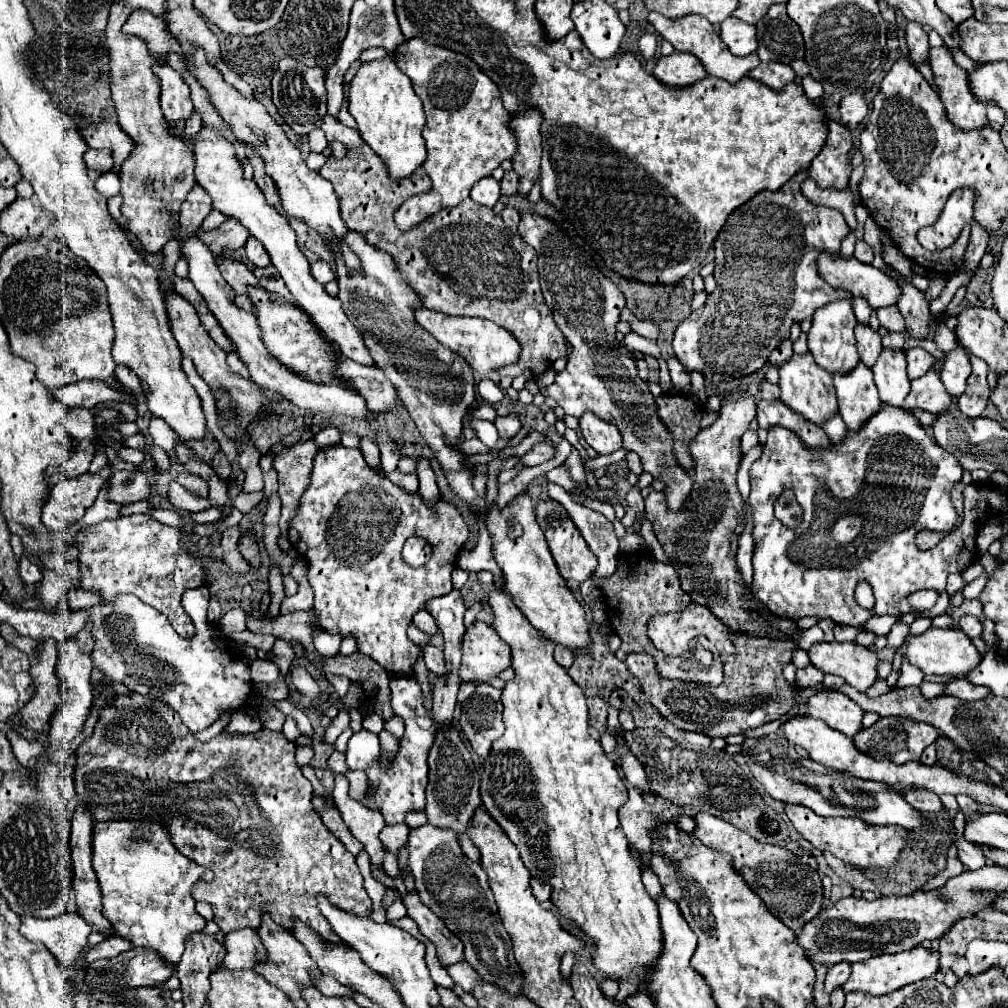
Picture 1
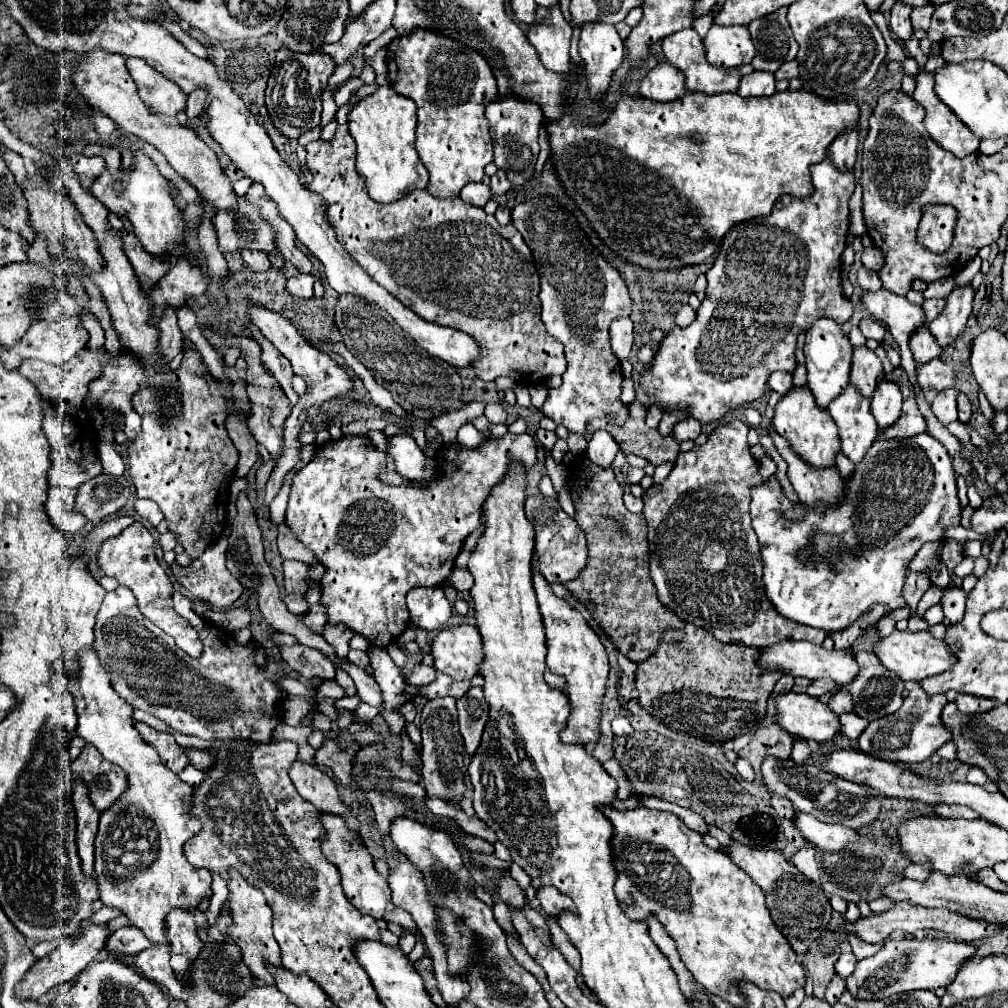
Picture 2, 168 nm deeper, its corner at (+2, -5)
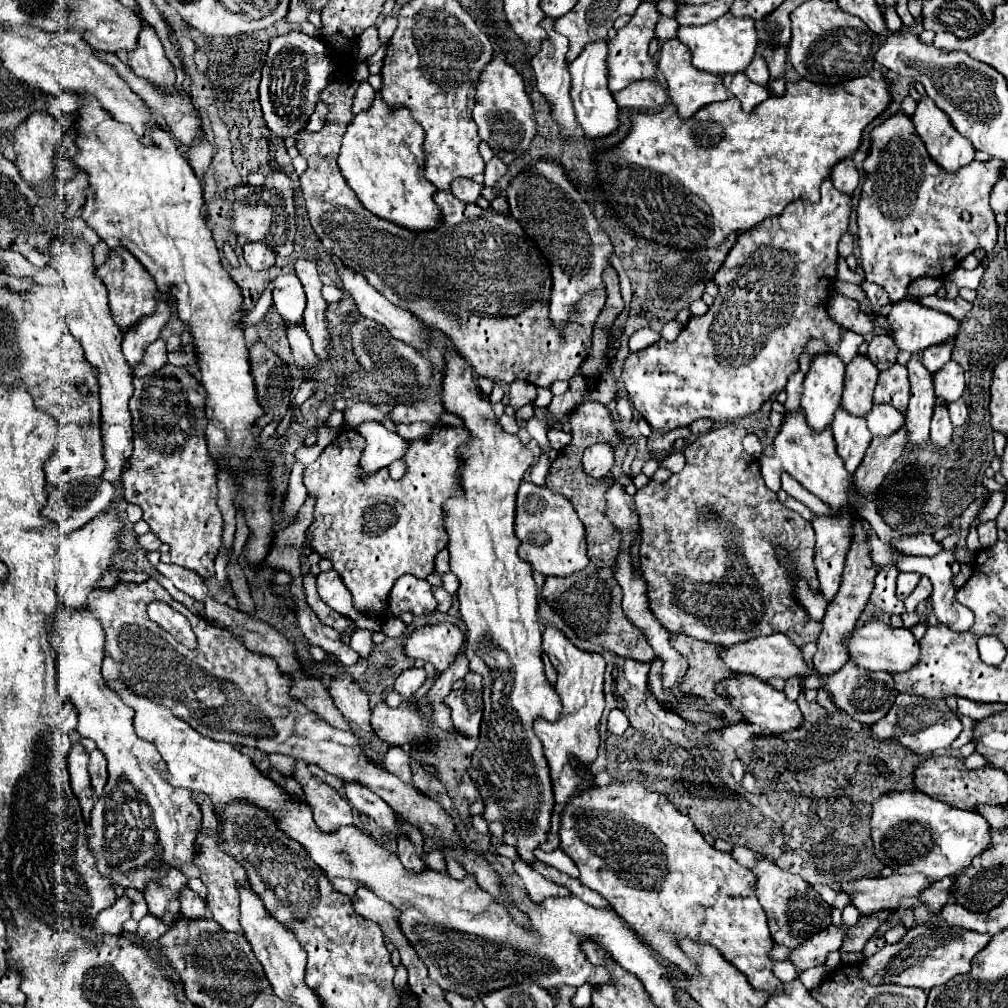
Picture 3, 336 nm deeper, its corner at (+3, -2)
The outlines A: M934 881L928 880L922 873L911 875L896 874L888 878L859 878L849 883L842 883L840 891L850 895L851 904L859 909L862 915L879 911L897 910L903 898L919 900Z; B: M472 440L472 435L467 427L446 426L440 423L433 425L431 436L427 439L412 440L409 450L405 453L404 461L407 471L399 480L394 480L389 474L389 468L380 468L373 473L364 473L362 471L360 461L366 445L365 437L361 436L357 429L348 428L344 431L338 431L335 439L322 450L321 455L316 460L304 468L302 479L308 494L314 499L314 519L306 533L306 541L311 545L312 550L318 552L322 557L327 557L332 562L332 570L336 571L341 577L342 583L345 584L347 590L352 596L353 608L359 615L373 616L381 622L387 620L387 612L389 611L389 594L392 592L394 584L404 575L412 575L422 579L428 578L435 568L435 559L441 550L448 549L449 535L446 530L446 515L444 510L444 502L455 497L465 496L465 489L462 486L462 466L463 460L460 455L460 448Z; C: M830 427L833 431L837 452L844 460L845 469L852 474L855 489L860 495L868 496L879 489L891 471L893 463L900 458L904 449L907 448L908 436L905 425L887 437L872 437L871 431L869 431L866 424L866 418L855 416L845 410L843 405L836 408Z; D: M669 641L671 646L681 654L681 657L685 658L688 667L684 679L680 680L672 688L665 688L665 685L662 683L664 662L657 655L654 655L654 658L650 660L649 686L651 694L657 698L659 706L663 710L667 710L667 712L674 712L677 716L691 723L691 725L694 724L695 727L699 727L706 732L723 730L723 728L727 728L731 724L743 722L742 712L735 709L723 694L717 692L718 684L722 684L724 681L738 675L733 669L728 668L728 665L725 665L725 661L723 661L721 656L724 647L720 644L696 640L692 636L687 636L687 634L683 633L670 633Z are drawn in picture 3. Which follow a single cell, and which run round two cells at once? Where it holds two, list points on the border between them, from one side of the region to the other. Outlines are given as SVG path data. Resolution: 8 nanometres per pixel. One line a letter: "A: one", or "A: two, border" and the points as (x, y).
A: one
B: one
C: two, border (872, 437), (860, 464), (853, 474)
D: one

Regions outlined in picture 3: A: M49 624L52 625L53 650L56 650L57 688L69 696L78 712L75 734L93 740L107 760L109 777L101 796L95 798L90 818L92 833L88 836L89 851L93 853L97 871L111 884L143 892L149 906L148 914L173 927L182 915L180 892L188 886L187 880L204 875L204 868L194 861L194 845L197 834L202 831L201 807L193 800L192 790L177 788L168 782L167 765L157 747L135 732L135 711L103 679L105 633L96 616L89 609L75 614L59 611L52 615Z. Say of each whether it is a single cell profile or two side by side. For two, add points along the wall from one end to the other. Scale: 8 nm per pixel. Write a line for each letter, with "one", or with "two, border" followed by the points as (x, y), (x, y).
A: two, border (187, 879), (179, 870), (173, 868), (158, 882), (152, 882), (144, 893)

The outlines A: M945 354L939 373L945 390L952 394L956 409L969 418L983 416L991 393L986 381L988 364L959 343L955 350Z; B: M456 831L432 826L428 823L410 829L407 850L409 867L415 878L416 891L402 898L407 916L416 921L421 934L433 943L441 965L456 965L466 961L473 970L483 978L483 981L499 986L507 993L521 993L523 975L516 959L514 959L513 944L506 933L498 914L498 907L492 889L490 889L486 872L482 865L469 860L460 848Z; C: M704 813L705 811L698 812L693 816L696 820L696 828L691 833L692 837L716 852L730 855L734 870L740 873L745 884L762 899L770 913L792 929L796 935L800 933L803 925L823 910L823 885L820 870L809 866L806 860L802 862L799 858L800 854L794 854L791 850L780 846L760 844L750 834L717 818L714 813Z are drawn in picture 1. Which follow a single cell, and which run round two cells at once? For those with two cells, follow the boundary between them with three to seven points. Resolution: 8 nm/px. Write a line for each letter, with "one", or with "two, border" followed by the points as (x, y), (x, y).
A: two, border (969, 353), (971, 371), (963, 391), (955, 402)
B: two, border (416, 890), (421, 901), (463, 943), (463, 956), (465, 958)
C: one

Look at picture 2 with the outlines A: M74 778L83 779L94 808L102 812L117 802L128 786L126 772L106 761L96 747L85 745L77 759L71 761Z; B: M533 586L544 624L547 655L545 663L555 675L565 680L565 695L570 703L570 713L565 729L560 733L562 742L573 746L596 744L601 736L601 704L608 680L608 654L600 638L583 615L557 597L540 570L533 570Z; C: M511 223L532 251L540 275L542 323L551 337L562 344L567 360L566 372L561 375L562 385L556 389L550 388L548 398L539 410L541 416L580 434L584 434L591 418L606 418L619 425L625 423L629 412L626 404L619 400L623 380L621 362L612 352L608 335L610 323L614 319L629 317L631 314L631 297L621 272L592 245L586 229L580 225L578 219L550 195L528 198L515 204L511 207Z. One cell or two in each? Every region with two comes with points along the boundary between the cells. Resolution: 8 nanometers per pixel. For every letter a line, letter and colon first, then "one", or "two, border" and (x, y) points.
A: one
B: one
C: one

